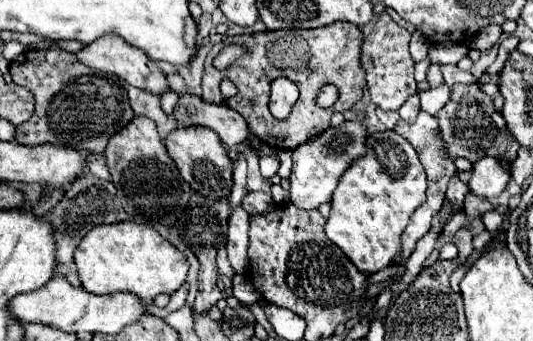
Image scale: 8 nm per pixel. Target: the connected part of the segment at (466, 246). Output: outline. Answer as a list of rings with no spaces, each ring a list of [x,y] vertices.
[[[469,227],[459,229],[459,231],[453,235],[453,243],[459,247],[459,261],[461,261],[461,263],[467,263],[471,251],[473,251],[473,235],[471,235],[471,229],[469,229]]]

